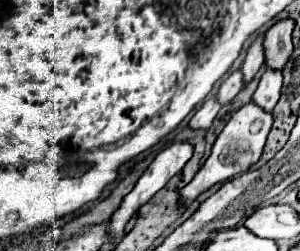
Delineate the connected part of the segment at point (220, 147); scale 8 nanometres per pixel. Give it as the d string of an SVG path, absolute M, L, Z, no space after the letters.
M246 104L242 106L238 112L232 114L230 122L226 124L226 128L220 132L220 136L216 138L214 146L212 146L212 154L206 158L206 162L200 166L200 170L196 172L196 176L184 186L180 188L180 204L192 202L196 196L200 196L204 190L208 190L210 186L218 184L218 182L226 182L242 172L246 172L252 164L258 162L258 158L262 156L264 144L266 144L266 136L272 128L272 114L262 112L256 104Z

